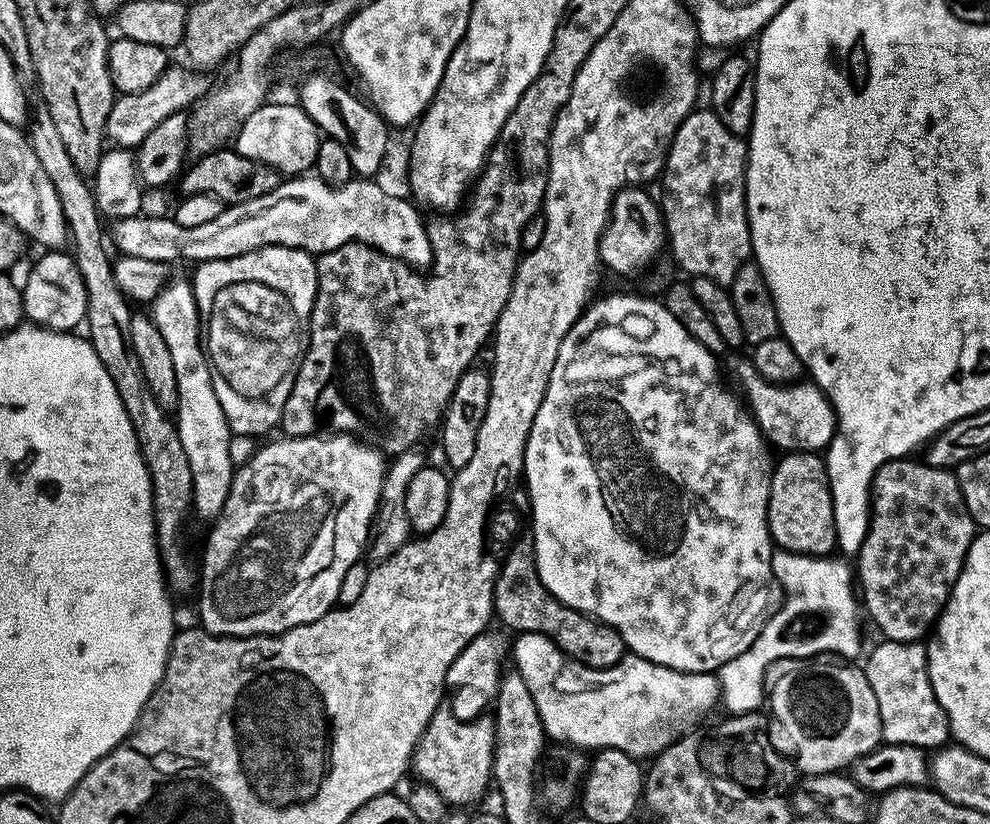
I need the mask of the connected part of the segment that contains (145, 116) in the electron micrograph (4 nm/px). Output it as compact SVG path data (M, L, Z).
M170 66L164 71L162 78L158 78L158 82L154 82L154 86L150 86L138 94L117 95L110 110L110 118L106 122L107 139L115 147L125 150L135 149L151 134L154 126L166 122L166 118L170 118L176 112L191 109L205 96L210 87L210 81L204 77L207 75L203 71L193 70L188 66L183 67Z

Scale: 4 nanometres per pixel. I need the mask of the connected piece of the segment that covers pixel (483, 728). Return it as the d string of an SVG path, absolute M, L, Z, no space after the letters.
M451 707L437 708L416 752L412 755L411 771L417 781L434 786L449 805L472 804L480 800L493 779L492 761L496 757L496 726L491 719L459 720Z

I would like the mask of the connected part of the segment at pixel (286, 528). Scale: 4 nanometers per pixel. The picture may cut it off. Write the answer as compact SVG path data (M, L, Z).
M313 434L311 436L289 436L272 440L268 445L257 447L251 459L235 469L230 486L230 494L211 525L208 545L204 548L204 564L198 568L198 597L200 596L199 627L215 636L279 636L294 626L314 622L331 612L340 599L342 578L346 570L360 559L360 551L365 551L370 540L370 529L374 524L377 507L380 503L380 491L386 471L386 457L378 448L363 440L347 434Z

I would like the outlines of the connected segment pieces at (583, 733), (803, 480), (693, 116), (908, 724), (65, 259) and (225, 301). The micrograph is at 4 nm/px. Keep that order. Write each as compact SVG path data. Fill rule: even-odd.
M521 632L510 650L514 671L522 674L534 706L538 706L544 735L549 741L559 742L581 750L617 748L637 758L655 758L663 748L669 748L678 735L676 724L684 724L695 716L704 716L720 704L722 685L719 675L710 672L683 672L650 662L641 656L626 654L609 668L591 668L565 656L549 636L537 632Z
M789 452L775 461L768 499L768 533L777 549L800 555L826 556L836 548L834 506L824 456Z
M693 110L682 122L664 161L662 211L666 244L670 252L672 248L677 266L689 272L689 277L710 278L728 286L752 256L744 183L748 145L726 130L712 111L700 111Z
M884 640L868 656L868 664L863 665L868 675L870 687L874 689L874 698L878 698L878 714L882 718L883 743L905 744L925 750L939 750L949 743L948 719L934 694L934 686L928 673L928 650L923 643L898 642Z
M48 250L43 253L44 257L28 272L28 277L22 280L22 291L24 293L24 315L33 324L41 328L52 328L55 332L72 332L85 323L86 306L88 295L86 286L82 282L80 272L76 268L75 259L64 250Z
M270 246L269 248L259 248L234 258L226 258L225 260L205 260L197 263L195 268L196 273L190 276L190 283L192 293L196 299L196 305L200 311L204 351L208 353L208 363L212 365L214 394L218 394L218 402L222 402L222 414L226 414L226 422L233 433L260 438L263 432L268 432L271 428L275 429L279 425L282 406L286 406L286 398L294 386L294 378L296 377L295 371L293 371L294 365L306 348L308 323L312 321L312 305L316 303L316 281L318 279L316 275L316 260L313 253L303 252L300 248Z

